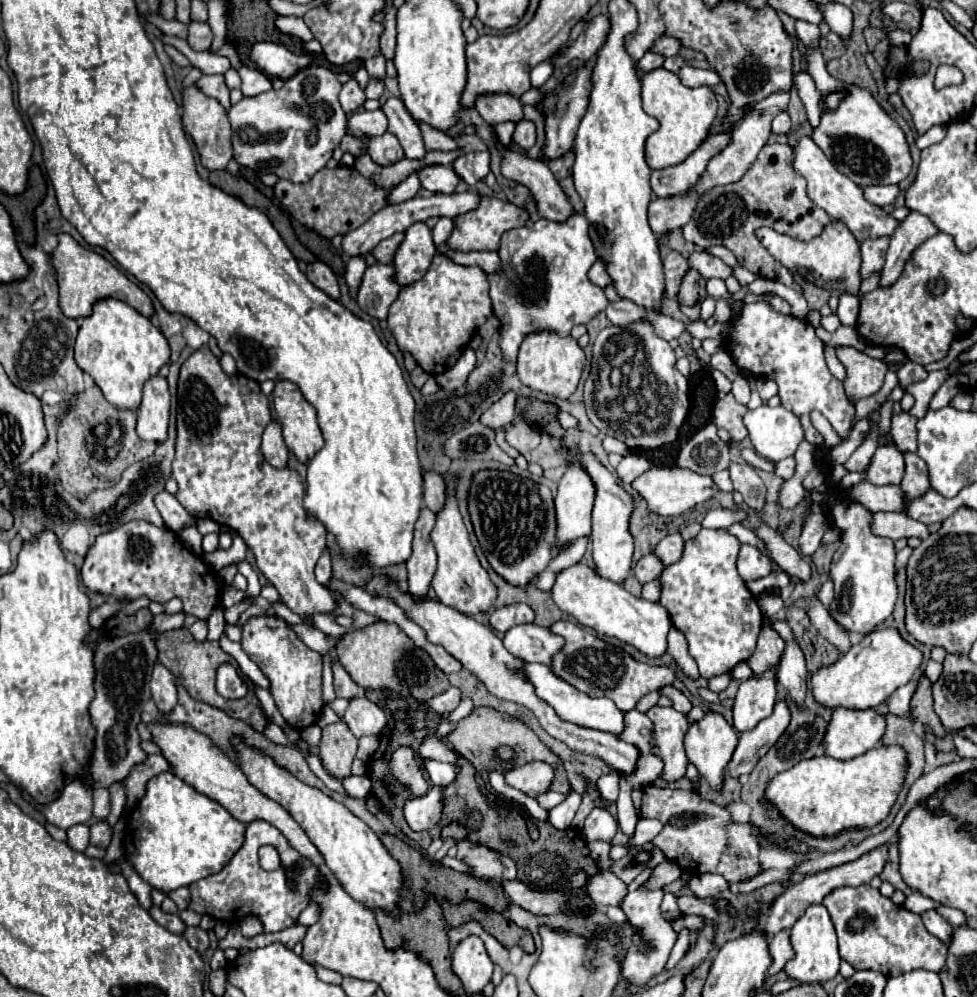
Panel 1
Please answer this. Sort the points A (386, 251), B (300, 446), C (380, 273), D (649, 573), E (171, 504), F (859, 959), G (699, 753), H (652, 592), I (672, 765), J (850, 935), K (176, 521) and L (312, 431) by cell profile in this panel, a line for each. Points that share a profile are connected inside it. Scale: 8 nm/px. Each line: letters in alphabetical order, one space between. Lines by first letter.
A
B L
C
D
E K
F J
G
H
I

